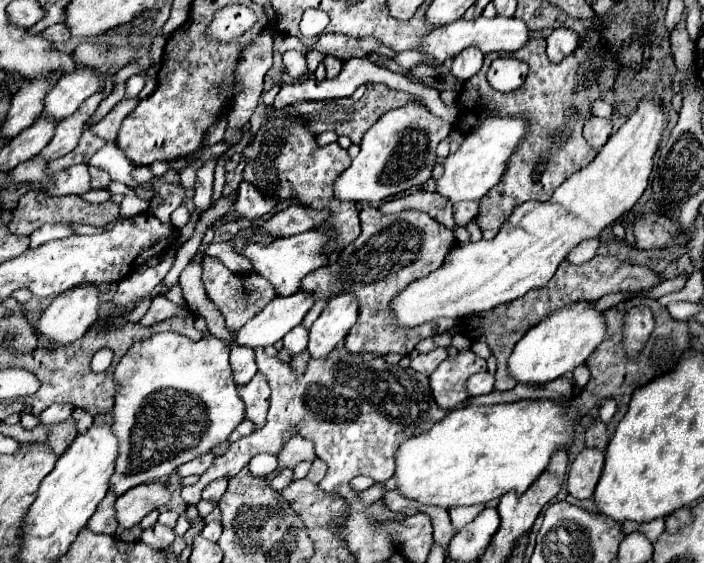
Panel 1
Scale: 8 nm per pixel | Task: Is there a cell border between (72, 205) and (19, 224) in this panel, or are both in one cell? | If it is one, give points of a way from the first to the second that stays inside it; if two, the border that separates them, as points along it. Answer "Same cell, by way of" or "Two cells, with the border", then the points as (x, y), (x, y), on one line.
Same cell, by way of (22, 221)

